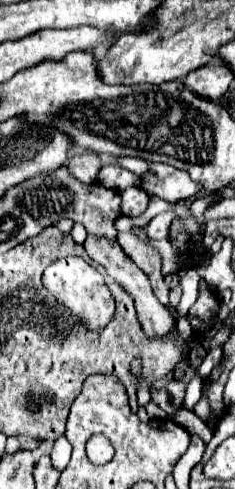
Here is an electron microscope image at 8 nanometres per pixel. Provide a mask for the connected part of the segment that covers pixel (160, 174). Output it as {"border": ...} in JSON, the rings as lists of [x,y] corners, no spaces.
{"border":[[[149,163],[149,171],[141,175],[139,185],[149,197],[157,195],[171,203],[191,199],[201,189],[199,183],[191,181],[187,171],[175,169],[165,163]]]}

